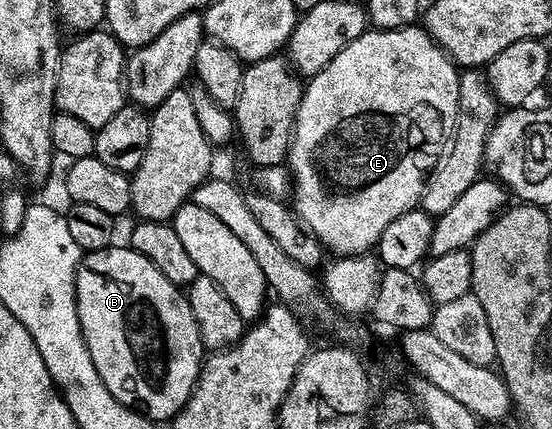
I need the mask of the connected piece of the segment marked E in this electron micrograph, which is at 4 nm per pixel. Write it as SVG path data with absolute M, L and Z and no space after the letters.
M411 25L379 31L368 29L356 41L344 45L320 73L309 76L302 92L302 100L296 109L294 132L290 138L290 151L286 155L286 163L292 180L292 206L304 225L316 233L327 252L335 251L338 257L349 257L369 252L377 248L380 233L384 233L384 225L388 221L396 221L400 213L415 210L422 202L422 191L426 187L426 176L433 171L438 163L438 156L445 152L449 142L454 137L454 126L458 120L458 77L460 71L453 59L438 46L435 39L427 33L425 26Z

